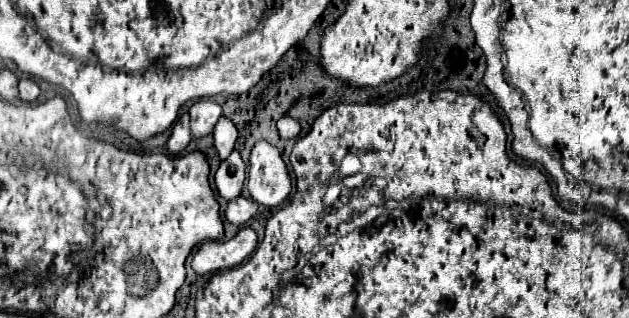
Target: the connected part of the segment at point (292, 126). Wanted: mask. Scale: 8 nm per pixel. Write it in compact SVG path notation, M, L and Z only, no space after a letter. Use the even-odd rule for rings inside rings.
M280 118L278 120L278 132L280 132L280 138L298 138L300 124L294 118Z

